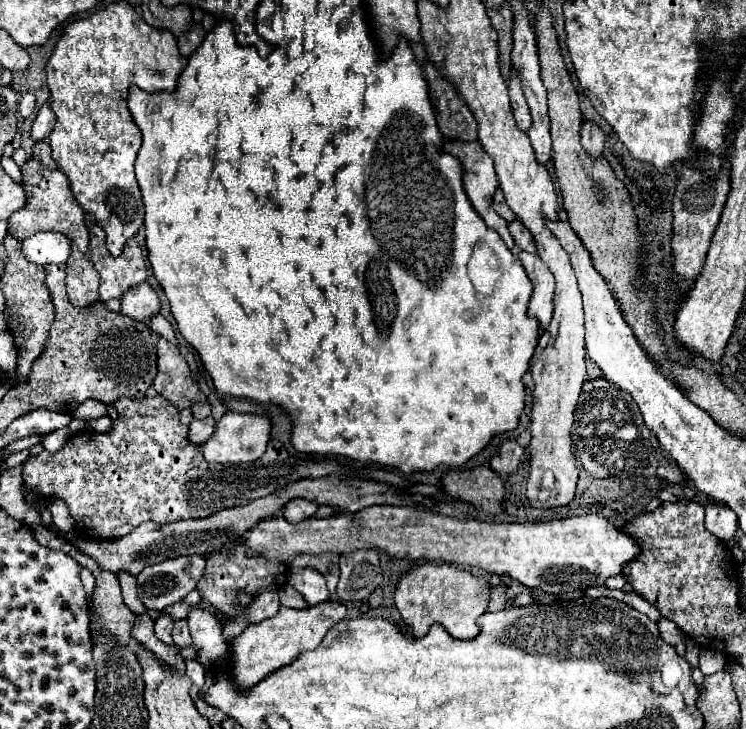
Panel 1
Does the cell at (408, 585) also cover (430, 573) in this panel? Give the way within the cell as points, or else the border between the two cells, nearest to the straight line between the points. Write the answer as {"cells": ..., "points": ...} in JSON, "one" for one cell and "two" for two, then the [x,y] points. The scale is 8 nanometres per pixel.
{"cells":"one","points":[[418,574]]}

